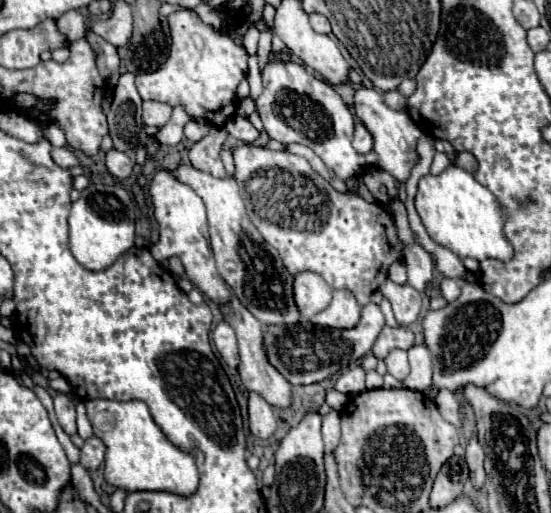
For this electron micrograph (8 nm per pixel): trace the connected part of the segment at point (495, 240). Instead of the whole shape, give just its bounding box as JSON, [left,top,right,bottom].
[416,165,512,261]

